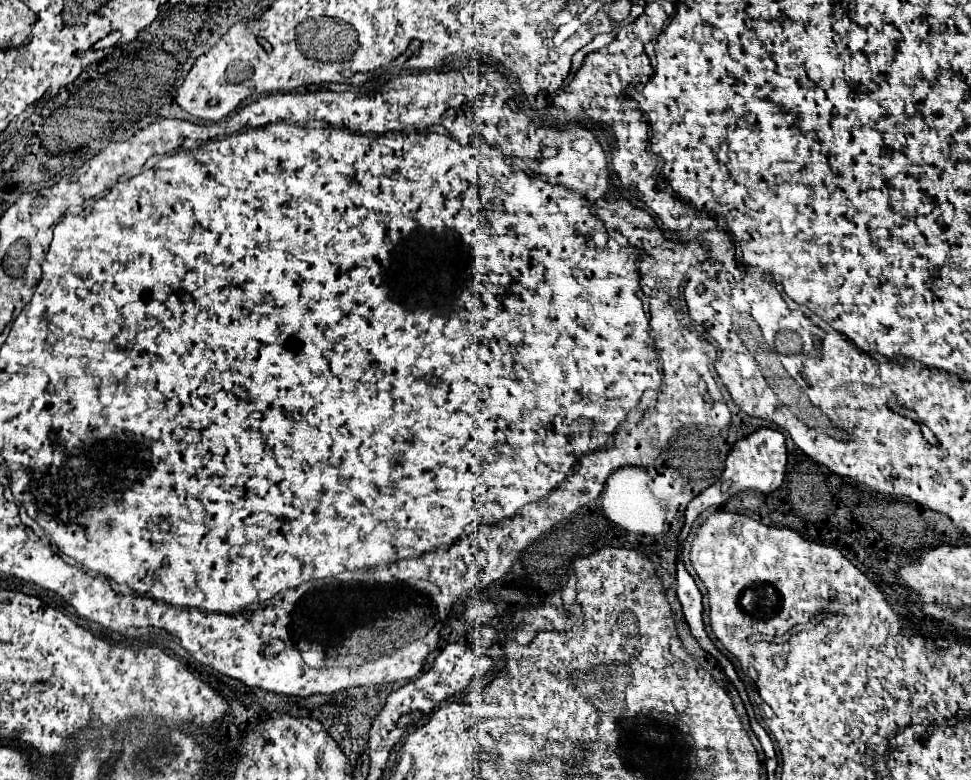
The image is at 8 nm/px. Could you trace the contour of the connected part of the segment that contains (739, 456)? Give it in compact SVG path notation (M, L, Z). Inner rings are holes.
M760 428L756 432L752 432L750 436L738 440L728 458L726 458L726 468L720 476L718 482L714 482L712 486L708 486L704 492L700 492L686 508L686 520L684 520L684 528L678 536L678 542L682 544L690 532L692 522L710 506L718 506L724 504L732 494L742 492L742 490L758 490L758 492L774 492L776 488L780 488L782 480L786 474L786 444L784 444L784 436L778 430L770 430L770 428Z

